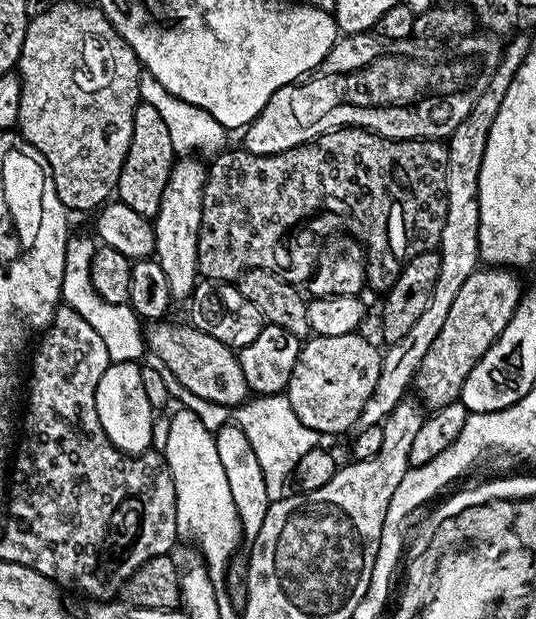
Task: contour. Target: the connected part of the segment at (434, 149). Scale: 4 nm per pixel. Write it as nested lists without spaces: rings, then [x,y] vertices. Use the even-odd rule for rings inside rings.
[[[338,128],[319,136],[311,144],[296,144],[285,147],[284,151],[269,156],[250,154],[243,150],[228,152],[224,150],[215,157],[213,164],[207,165],[208,181],[204,183],[204,197],[202,198],[202,226],[198,234],[198,270],[200,276],[208,282],[236,282],[243,272],[251,268],[261,268],[282,278],[287,284],[303,285],[314,271],[312,247],[316,244],[316,236],[320,236],[328,227],[336,228],[341,224],[348,232],[353,232],[362,243],[368,247],[366,255],[366,284],[369,289],[377,288],[380,294],[387,293],[394,286],[398,274],[404,266],[423,252],[431,252],[440,243],[442,228],[446,222],[446,158],[448,149],[439,140],[391,140],[370,132],[367,128]]]

